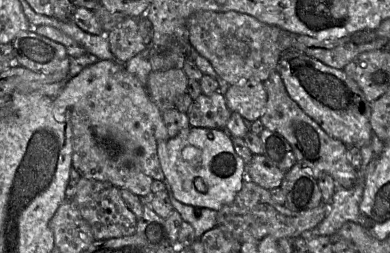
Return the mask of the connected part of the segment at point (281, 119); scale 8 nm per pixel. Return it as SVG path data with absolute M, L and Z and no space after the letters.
M274 71L263 82L267 92L267 103L261 121L265 128L282 135L291 145L297 163L309 169L317 178L323 172L329 173L337 187L352 188L358 178L358 171L349 161L349 147L342 141L331 137L323 128L308 116L290 97L278 71Z

